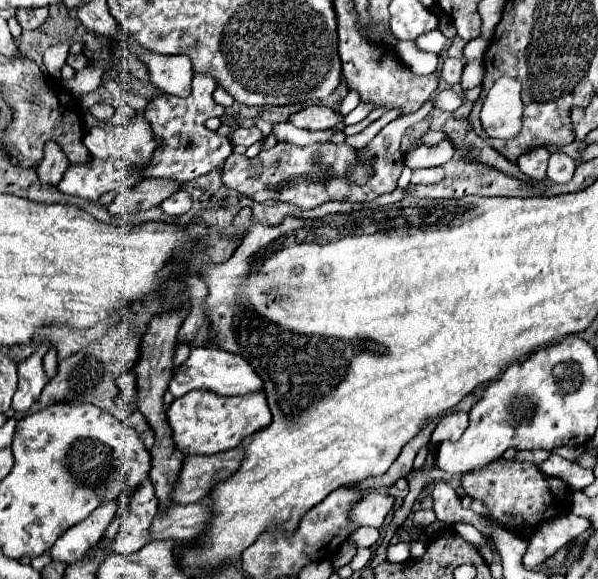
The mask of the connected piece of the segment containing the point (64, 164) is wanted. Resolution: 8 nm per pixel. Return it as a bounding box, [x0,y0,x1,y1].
[38,141,70,185]

